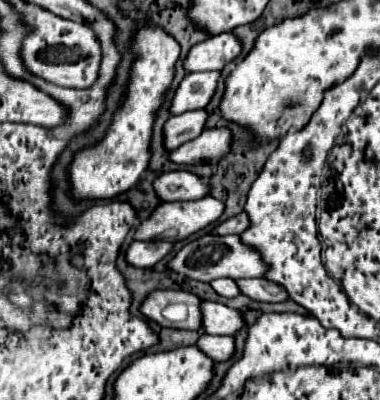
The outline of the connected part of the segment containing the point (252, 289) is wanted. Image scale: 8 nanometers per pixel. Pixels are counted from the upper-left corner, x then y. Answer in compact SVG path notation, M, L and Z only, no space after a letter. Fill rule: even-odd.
M266 278L236 280L236 284L244 296L258 300L258 302L284 302L284 300L288 300L286 290L282 290L282 286L278 286Z

